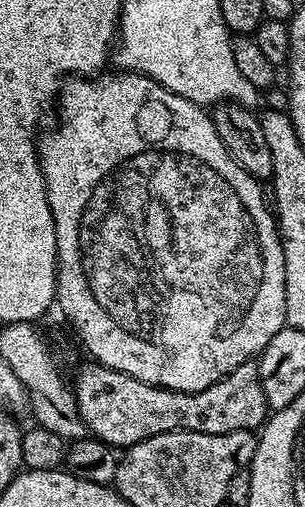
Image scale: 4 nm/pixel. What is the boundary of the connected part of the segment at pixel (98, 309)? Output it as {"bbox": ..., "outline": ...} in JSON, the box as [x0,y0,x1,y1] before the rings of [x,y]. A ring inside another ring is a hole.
{"bbox":[39,71,286,392],"outline":[[[114,71],[114,76],[98,75],[96,78],[69,78],[59,89],[59,104],[61,100],[61,121],[54,132],[49,132],[39,140],[39,159],[41,172],[45,175],[45,189],[47,202],[51,206],[51,214],[55,222],[55,238],[57,239],[57,298],[56,307],[61,307],[63,315],[69,319],[71,327],[77,331],[81,344],[90,352],[92,359],[105,368],[127,374],[131,378],[143,381],[144,384],[154,384],[156,388],[169,388],[172,392],[202,392],[207,386],[220,384],[229,373],[241,364],[248,364],[254,358],[260,357],[261,351],[279,334],[279,330],[286,327],[285,318],[285,255],[281,249],[281,238],[277,231],[274,213],[267,206],[263,206],[261,187],[251,173],[243,168],[228,152],[227,146],[219,138],[213,125],[213,117],[202,105],[192,104],[187,98],[179,98],[179,94],[171,94],[163,86],[159,86],[151,78],[140,76],[137,72]]]}

